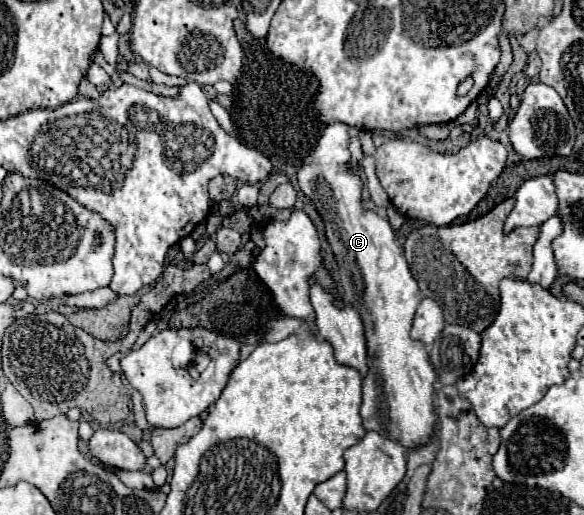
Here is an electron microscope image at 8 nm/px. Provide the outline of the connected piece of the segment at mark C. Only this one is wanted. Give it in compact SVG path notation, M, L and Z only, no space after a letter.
M334 122L326 126L316 150L304 160L298 172L298 184L312 198L326 224L326 236L338 262L336 280L342 284L342 294L364 320L370 370L362 386L362 424L366 430L382 432L406 448L426 444L434 434L438 418L432 386L436 372L428 360L426 346L410 340L412 318L422 294L388 220L360 206L362 182L360 176L350 172L346 124Z

